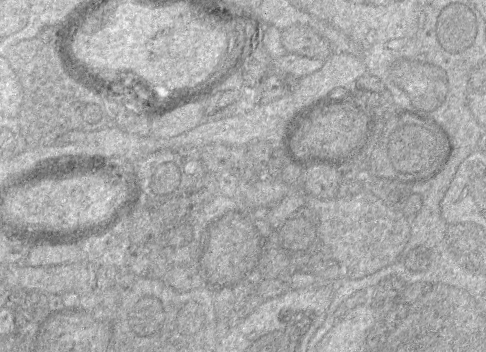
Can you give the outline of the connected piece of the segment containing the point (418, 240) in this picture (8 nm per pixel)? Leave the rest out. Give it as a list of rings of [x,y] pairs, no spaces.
[[[452,175],[448,176],[438,188],[432,185],[432,180],[412,185],[411,192],[422,197],[422,207],[410,219],[410,238],[399,259],[405,260],[408,253],[419,246],[432,249],[445,240],[448,224],[441,215],[441,202],[453,179]]]

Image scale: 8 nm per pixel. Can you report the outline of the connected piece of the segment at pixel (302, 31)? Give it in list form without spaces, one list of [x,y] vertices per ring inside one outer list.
[[[292,25],[282,30],[282,45],[287,53],[326,60],[332,53],[331,44],[308,26]]]

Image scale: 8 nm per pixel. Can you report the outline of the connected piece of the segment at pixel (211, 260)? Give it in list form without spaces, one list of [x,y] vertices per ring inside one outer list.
[[[228,215],[211,230],[206,242],[203,265],[210,281],[223,284],[238,278],[250,268],[258,249],[257,235],[251,226],[238,215]]]

